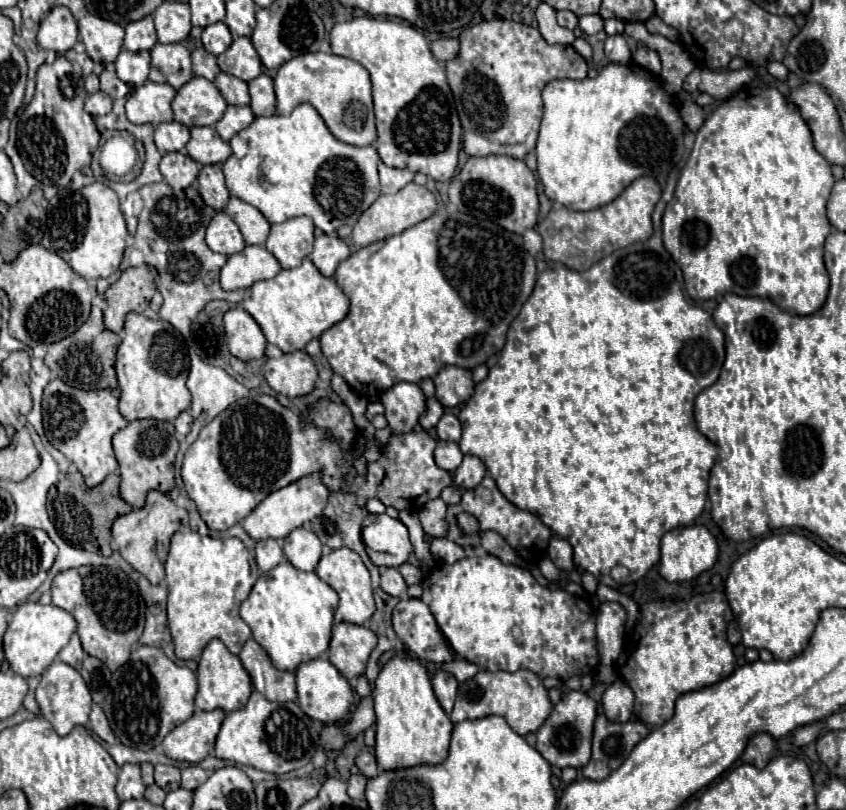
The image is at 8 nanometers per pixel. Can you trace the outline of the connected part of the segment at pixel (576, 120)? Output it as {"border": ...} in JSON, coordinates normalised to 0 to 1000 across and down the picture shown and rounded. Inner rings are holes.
{"border":[[[721,78],[716,83],[712,83],[707,88],[707,93],[702,98],[688,98],[688,100],[676,100],[676,98],[657,98],[652,102],[648,102],[641,112],[641,122],[643,122],[643,144],[641,144],[641,154],[638,154],[638,167],[636,167],[636,177],[634,177],[634,191],[636,191],[636,216],[638,223],[643,228],[643,238],[648,241],[650,248],[664,251],[667,256],[676,258],[676,260],[697,260],[697,258],[707,258],[712,253],[719,253],[721,248],[726,248],[749,221],[754,219],[783,219],[790,216],[797,209],[806,209],[811,201],[811,181],[809,181],[809,149],[804,144],[804,135],[797,120],[792,120],[785,107],[780,105],[778,98],[773,98],[771,93],[766,93],[764,88],[754,85],[754,83],[745,83],[745,80],[730,80],[730,78]]]}

